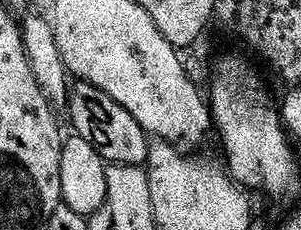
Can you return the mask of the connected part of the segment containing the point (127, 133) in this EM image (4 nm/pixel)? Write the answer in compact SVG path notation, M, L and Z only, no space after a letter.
M73 83L68 94L66 110L72 115L72 124L76 127L73 128L75 135L86 138L86 142L90 142L94 150L98 150L105 162L126 166L147 165L150 147L148 133L142 130L142 126L138 126L138 122L134 122L134 114L118 106L118 102L110 98L110 94L98 90L98 86L93 84Z

